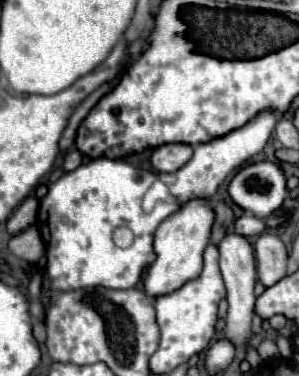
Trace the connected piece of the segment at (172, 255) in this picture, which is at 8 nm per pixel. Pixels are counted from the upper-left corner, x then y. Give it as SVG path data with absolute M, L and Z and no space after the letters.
M196 197L182 203L178 211L174 211L166 221L160 223L156 231L156 239L154 239L156 261L148 267L144 277L146 295L160 297L160 295L172 293L178 287L182 287L186 281L196 279L200 275L202 253L210 241L212 225L214 225L214 209L210 205L210 199L206 197Z

